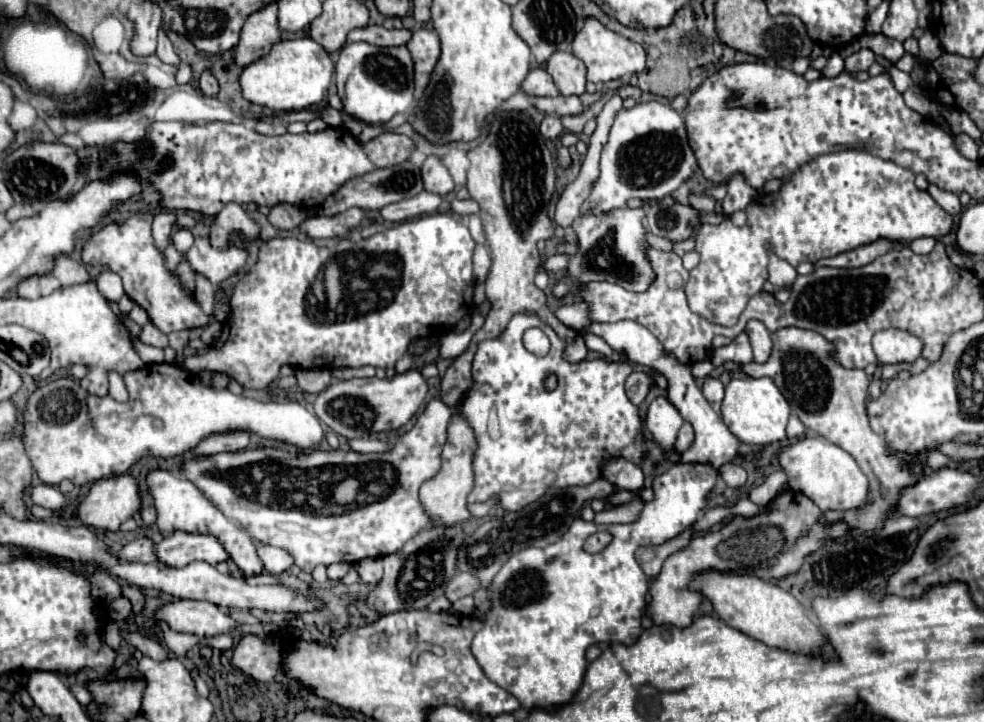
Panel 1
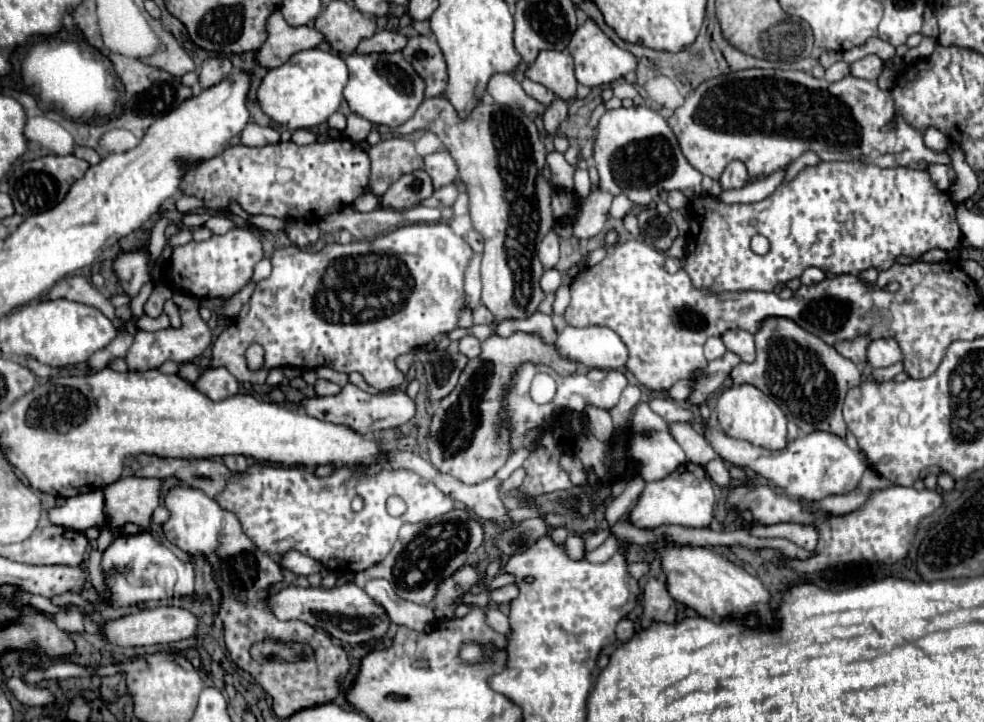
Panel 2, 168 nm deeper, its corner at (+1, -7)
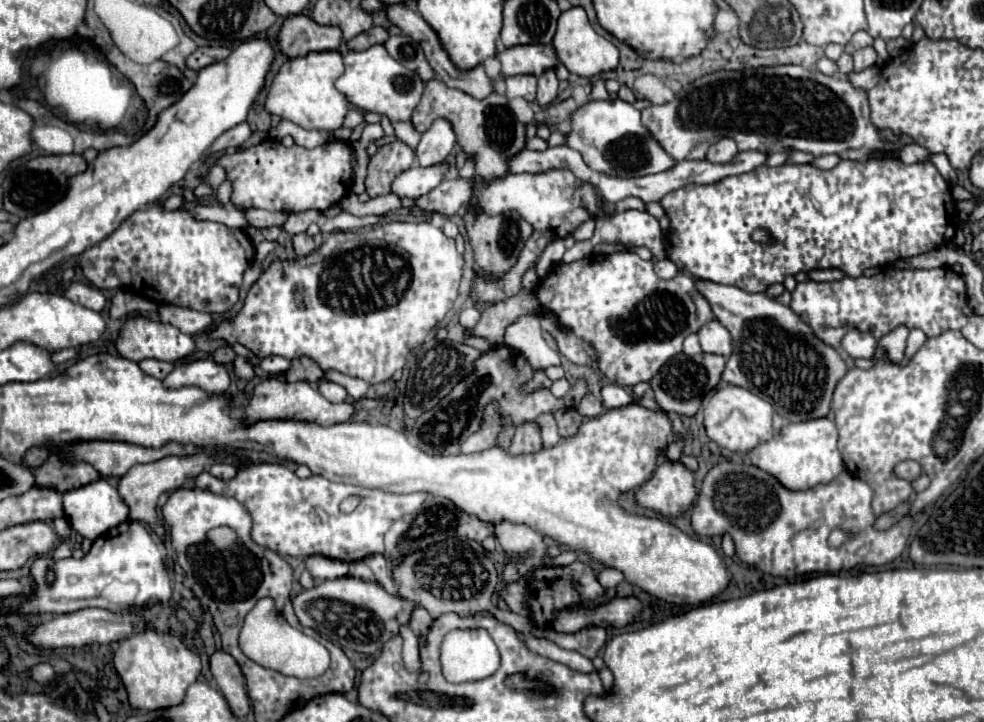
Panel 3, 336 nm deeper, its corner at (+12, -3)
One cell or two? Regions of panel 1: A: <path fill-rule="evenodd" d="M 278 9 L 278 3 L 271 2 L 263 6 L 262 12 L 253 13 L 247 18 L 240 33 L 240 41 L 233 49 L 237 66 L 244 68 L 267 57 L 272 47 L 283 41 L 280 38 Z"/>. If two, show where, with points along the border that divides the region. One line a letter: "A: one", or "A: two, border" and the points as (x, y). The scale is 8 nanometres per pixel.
A: one

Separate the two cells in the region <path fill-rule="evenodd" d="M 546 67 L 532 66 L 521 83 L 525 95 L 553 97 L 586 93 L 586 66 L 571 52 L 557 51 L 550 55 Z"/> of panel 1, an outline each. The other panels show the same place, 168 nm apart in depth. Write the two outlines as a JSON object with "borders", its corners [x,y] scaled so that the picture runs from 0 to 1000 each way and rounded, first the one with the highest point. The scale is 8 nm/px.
{"borders":[[[[566,71],[559,76],[554,97],[561,105],[570,133],[596,129],[596,91],[580,72]]],[[[541,91],[535,108],[529,115],[529,126],[534,132],[547,134],[562,134],[568,132],[567,123],[561,105],[555,100],[554,94]]]]}

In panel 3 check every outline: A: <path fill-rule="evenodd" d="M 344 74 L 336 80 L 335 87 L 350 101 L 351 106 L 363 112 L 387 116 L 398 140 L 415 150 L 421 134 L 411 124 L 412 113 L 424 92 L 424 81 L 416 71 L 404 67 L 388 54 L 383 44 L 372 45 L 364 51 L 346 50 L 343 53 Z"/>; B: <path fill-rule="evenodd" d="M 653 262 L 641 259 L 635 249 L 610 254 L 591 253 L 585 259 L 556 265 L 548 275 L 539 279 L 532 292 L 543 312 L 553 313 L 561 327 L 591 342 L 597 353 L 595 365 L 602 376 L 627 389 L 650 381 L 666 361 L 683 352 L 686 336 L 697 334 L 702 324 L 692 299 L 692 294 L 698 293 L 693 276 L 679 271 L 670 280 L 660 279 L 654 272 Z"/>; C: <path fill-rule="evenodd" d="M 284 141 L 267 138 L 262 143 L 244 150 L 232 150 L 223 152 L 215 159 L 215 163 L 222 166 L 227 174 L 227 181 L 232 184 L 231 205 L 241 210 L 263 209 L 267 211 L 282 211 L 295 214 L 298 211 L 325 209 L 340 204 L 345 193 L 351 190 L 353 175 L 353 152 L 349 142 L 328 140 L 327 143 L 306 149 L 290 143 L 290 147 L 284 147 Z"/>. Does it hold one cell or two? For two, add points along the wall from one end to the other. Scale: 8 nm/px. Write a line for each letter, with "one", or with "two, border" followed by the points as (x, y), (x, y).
A: one
B: one
C: one

